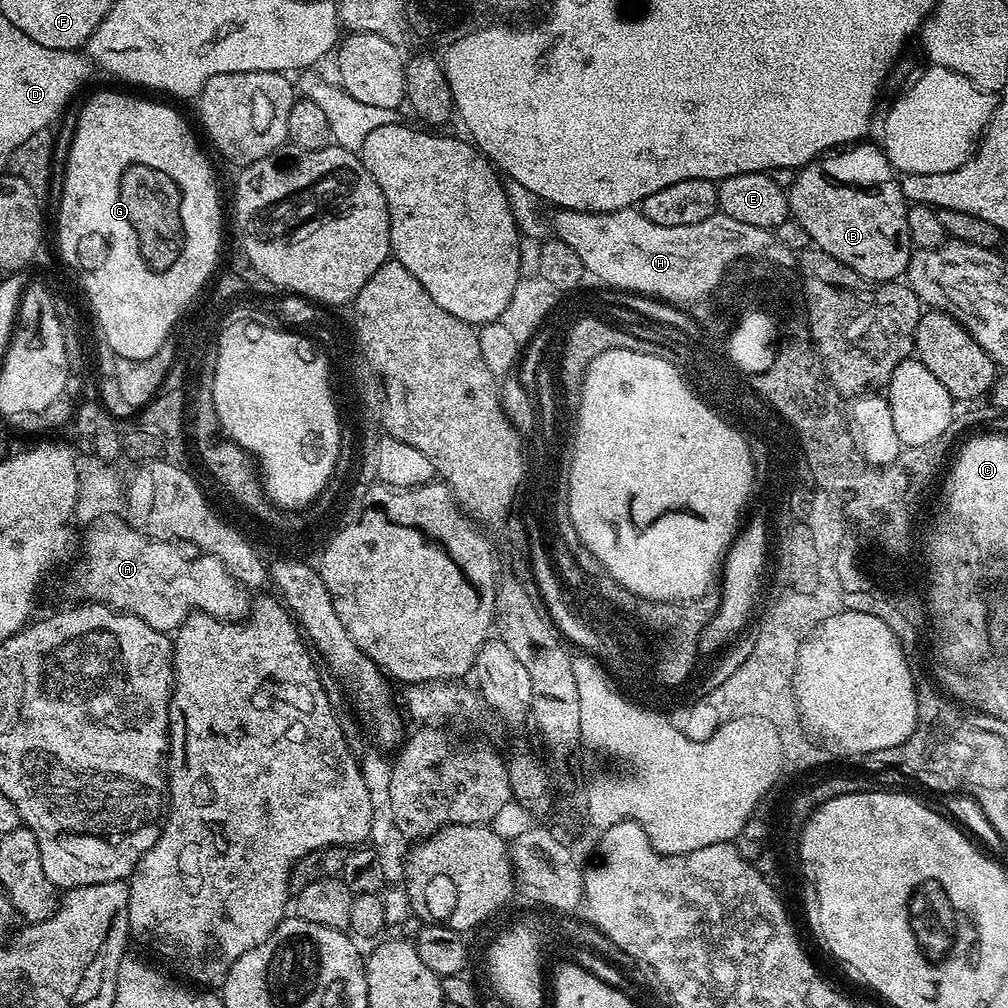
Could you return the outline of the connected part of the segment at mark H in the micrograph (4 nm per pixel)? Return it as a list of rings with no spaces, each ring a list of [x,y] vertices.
[[[633,206],[613,212],[579,212],[562,208],[555,214],[557,216],[551,217],[550,224],[558,240],[570,248],[576,248],[576,254],[581,258],[583,267],[588,264],[588,267],[603,276],[604,280],[612,281],[613,289],[619,289],[624,294],[653,297],[678,306],[681,300],[692,300],[692,297],[700,296],[701,293],[712,296],[714,286],[722,283],[712,274],[700,276],[700,262],[686,260],[684,234],[680,236],[682,226],[658,226],[650,222],[650,218],[646,218],[639,207]]]

